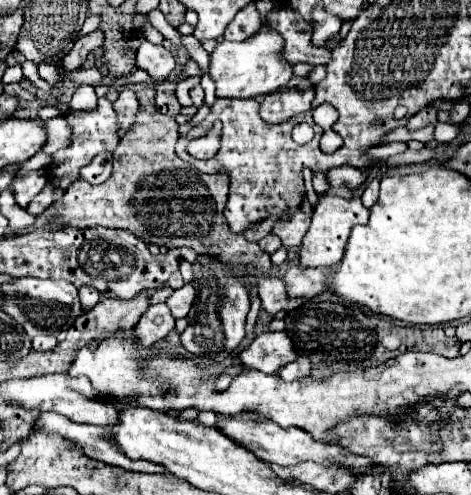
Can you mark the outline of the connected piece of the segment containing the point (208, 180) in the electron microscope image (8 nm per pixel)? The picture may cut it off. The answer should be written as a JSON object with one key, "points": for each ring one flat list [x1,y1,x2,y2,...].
{"points":[[143,88,137,92,137,96,141,108,129,134,121,138,113,152,111,178,99,186,93,186,81,178,75,180,49,212,39,214,37,222,21,232,41,228,41,224,49,224,51,218,57,218,57,224,69,224,75,228,125,228,147,244,167,248,187,246,197,254,221,256,221,260,229,260,229,264,241,264,243,274,247,264,253,264,257,274,269,274,269,254,261,250,259,244,249,242,243,232,231,232,223,216,229,188,227,176,203,174,185,164,175,154,179,126,173,118,159,112,155,104,155,90]]}

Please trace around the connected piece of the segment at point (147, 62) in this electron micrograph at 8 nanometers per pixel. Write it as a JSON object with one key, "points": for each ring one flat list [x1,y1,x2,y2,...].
{"points":[[143,40,143,44,139,46,137,50,137,66,147,70,149,76,157,82,165,80,173,68,175,68,175,58,173,54,165,48,165,46,159,46,159,44,153,44,149,40]]}

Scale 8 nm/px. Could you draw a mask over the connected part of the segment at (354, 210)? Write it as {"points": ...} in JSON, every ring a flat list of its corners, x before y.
{"points":[[323,196,319,198,315,210,313,210,313,220,309,226,309,232,303,238,301,244,301,252,299,252,299,260,301,260,301,268,307,266,335,266,341,262,343,258,343,250,349,238,349,232,355,224,367,224,369,220,369,208,363,206,359,196,353,198,339,198,339,196]]}

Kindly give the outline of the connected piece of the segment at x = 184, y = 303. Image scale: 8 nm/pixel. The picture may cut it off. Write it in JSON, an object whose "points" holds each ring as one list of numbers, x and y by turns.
{"points":[[185,284,183,288,179,288,171,294,171,298,167,300,167,306,171,308,171,314,175,318,185,318,193,300,195,300,195,288,191,284]]}

